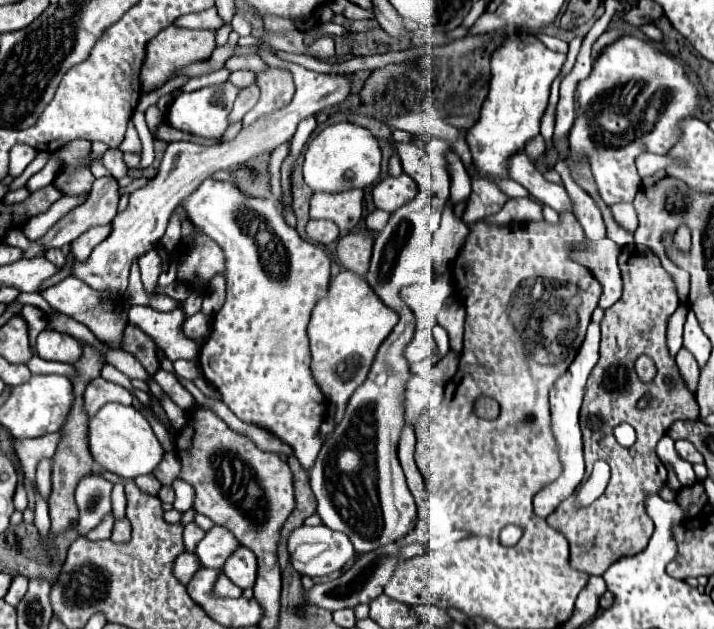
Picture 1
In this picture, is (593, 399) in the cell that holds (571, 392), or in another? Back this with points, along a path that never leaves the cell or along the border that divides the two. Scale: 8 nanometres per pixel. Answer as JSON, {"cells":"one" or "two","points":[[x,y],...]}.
{"cells":"two","points":[[590,474],[585,475],[586,460],[584,460],[583,438],[579,417],[588,378],[600,359],[601,325]]}

